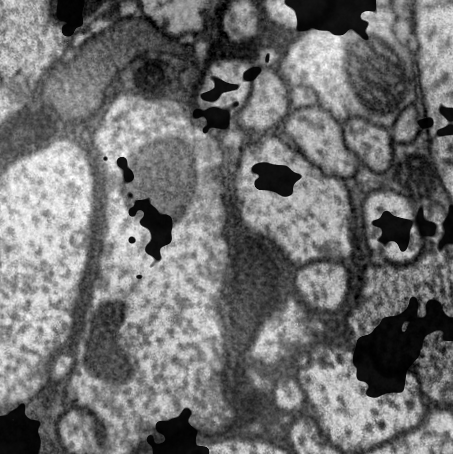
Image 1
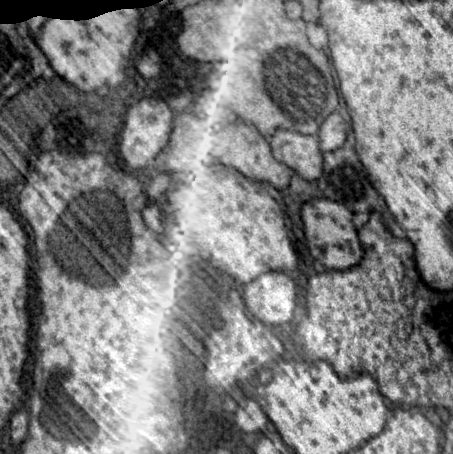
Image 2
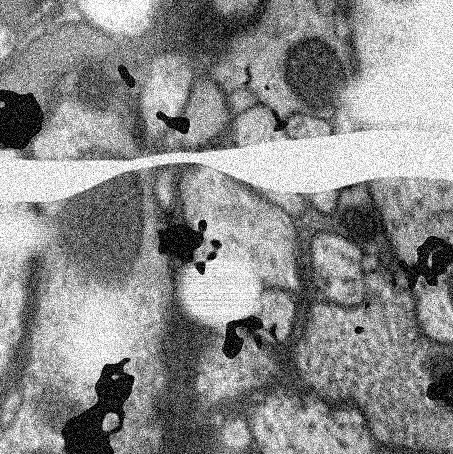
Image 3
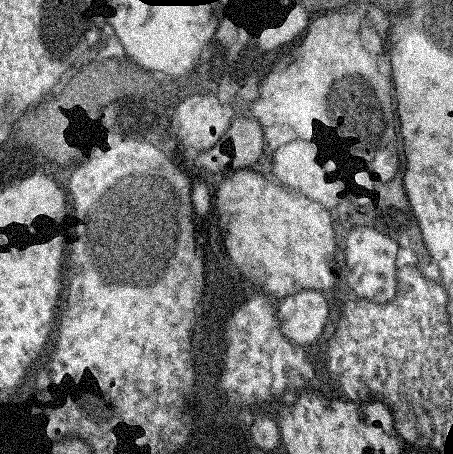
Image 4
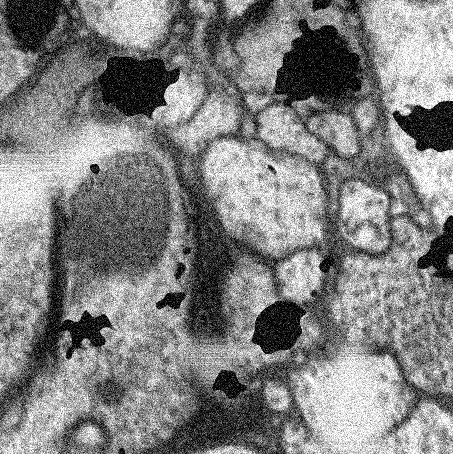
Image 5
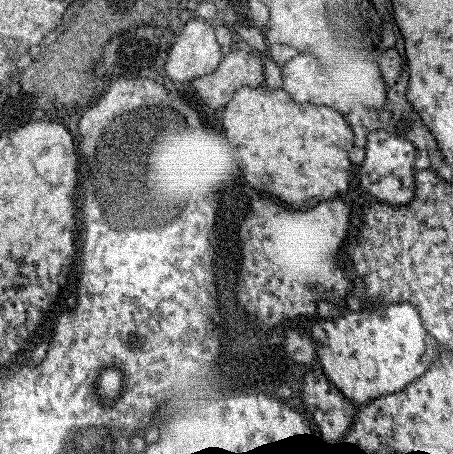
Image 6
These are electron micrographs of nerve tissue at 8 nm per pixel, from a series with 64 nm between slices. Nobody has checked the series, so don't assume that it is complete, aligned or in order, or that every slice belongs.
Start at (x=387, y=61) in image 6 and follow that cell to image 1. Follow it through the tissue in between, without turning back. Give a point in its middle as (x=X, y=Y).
(x=405, y=129)

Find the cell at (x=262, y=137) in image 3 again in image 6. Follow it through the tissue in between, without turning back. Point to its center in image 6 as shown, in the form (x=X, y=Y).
(x=306, y=80)

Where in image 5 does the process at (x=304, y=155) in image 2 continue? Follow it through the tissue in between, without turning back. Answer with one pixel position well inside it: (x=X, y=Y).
(x=338, y=129)

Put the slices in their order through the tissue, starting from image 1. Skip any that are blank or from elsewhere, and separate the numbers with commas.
1, 2, 3, 4, 5, 6

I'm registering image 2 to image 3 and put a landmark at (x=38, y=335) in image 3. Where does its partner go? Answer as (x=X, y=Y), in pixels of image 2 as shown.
(x=40, y=355)

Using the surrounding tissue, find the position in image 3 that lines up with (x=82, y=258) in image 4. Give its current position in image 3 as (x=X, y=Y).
(x=47, y=261)

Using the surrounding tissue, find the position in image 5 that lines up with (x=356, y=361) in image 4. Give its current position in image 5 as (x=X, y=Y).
(x=359, y=315)

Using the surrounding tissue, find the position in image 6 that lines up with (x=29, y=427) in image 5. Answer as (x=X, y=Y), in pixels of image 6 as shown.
(x=51, y=375)

